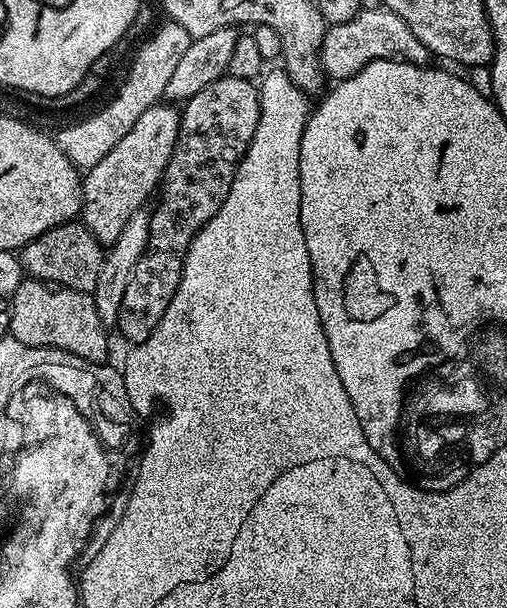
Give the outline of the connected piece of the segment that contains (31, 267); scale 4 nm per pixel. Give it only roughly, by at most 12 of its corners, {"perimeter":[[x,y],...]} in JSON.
{"perimeter":[[69,222],[19,249],[31,279],[90,294],[105,249]]}

